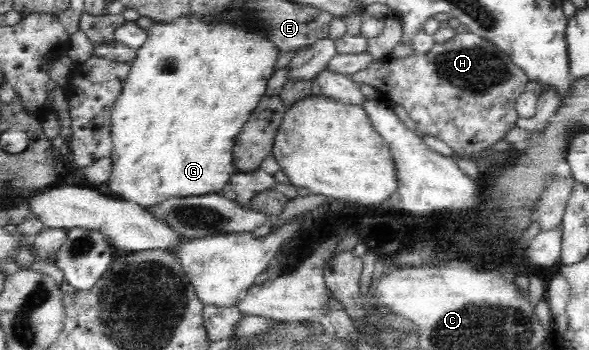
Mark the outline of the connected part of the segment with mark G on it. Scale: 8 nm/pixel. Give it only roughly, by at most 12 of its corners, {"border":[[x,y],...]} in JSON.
{"border":[[153,24],[111,107],[109,191],[221,192],[274,75],[261,33]]}

